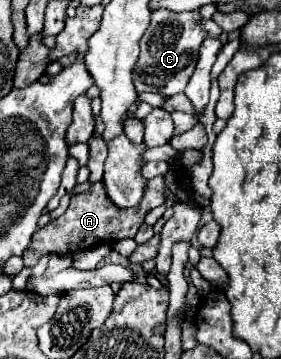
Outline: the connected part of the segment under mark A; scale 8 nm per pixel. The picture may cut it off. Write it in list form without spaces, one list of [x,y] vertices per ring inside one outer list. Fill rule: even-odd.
[[[156,176],[144,188],[144,198],[140,200],[138,206],[118,208],[108,200],[102,182],[96,182],[96,184],[92,184],[92,188],[88,192],[82,192],[80,196],[72,196],[68,210],[60,218],[48,222],[44,228],[36,230],[36,234],[32,236],[32,246],[30,246],[30,250],[26,250],[22,254],[22,260],[26,266],[32,268],[40,260],[42,254],[72,254],[72,252],[88,250],[100,242],[116,242],[122,238],[134,238],[140,224],[144,222],[144,216],[152,208],[162,206],[166,202],[164,194],[166,194],[164,176]]]

